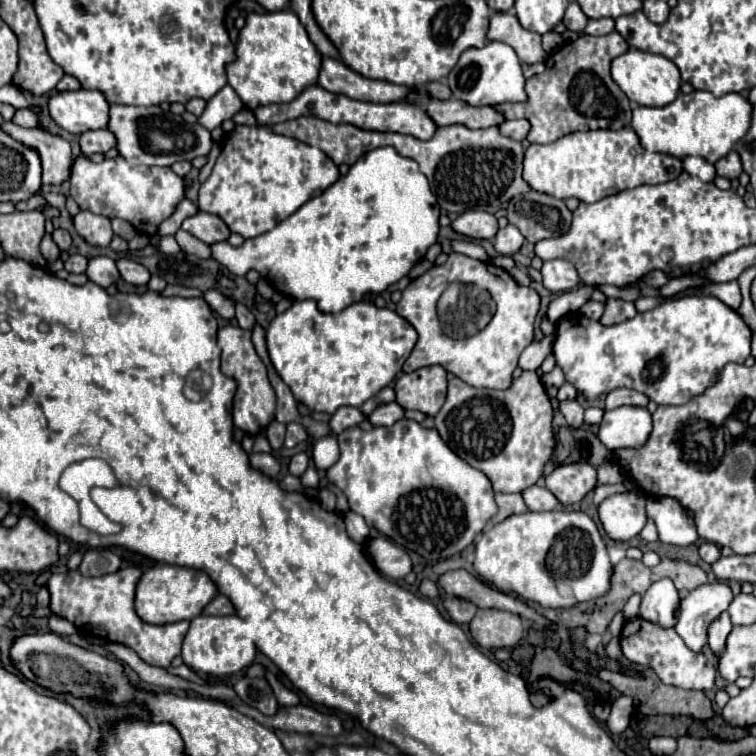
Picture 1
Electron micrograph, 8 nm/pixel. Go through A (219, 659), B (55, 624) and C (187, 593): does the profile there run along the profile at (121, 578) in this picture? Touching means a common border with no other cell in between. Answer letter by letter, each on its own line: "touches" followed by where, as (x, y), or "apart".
A: touches (184, 637)
B: touches (67, 620)
C: touches (141, 619)

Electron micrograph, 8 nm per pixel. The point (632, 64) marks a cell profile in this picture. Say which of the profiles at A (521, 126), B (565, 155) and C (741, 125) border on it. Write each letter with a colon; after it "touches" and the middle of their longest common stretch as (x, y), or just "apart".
A: apart
B: apart
C: touches (657, 105)

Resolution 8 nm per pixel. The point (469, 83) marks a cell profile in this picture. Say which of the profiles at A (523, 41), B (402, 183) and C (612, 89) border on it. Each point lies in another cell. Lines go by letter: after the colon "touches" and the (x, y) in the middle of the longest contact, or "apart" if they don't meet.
A: touches (508, 45)
B: apart
C: touches (515, 101)

